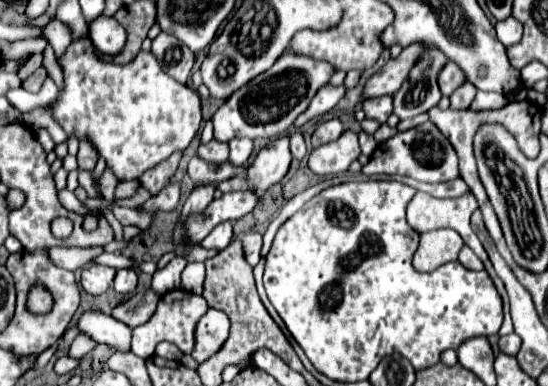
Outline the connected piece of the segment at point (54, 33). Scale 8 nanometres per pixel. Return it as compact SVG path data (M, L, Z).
M54 19L50 25L46 25L46 27L42 29L42 37L54 47L58 59L62 57L62 53L64 53L64 51L68 49L68 45L72 43L72 33L70 33L70 29L68 29L64 23L60 23L58 19Z

